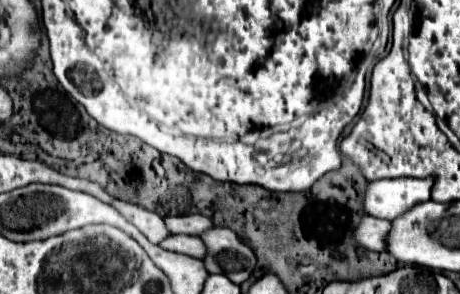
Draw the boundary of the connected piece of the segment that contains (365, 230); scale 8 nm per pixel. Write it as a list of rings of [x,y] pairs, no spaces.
[[[365,215],[361,227],[357,227],[357,241],[371,251],[387,249],[387,233],[391,231],[391,221]]]

